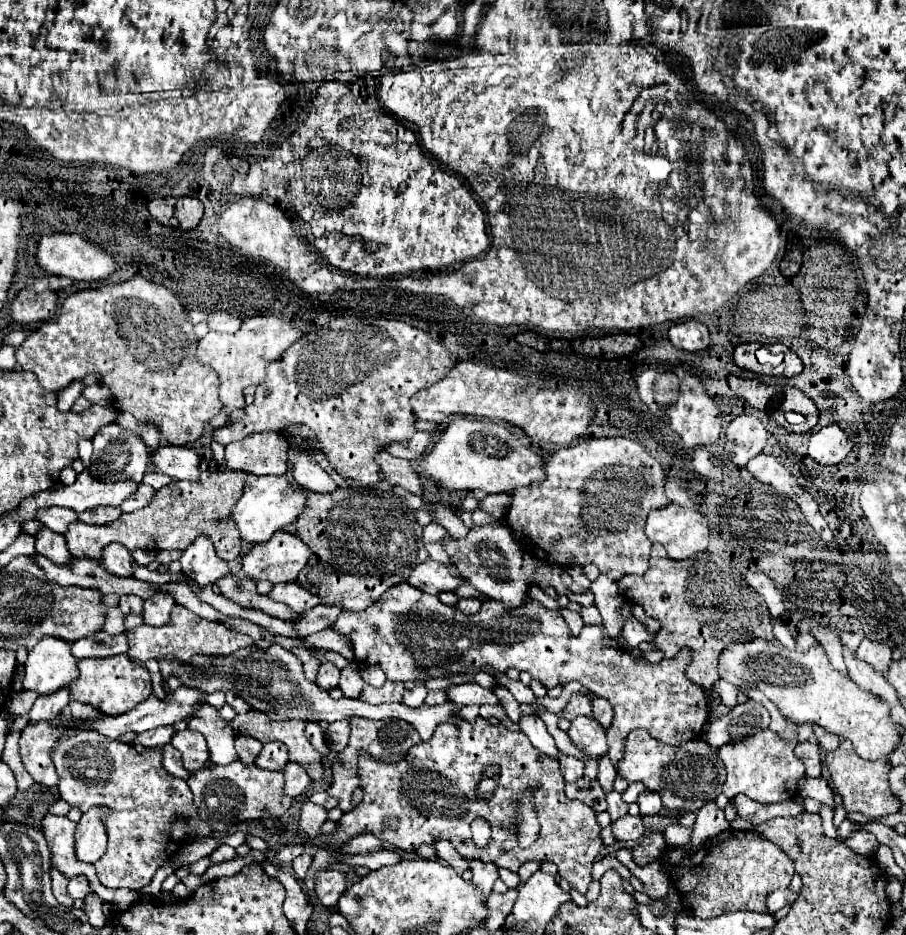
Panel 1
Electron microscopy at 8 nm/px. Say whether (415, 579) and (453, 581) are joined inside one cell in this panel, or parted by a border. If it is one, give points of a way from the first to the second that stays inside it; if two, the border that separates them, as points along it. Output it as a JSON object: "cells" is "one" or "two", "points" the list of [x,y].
{"cells":"one","points":[[439,580]]}

